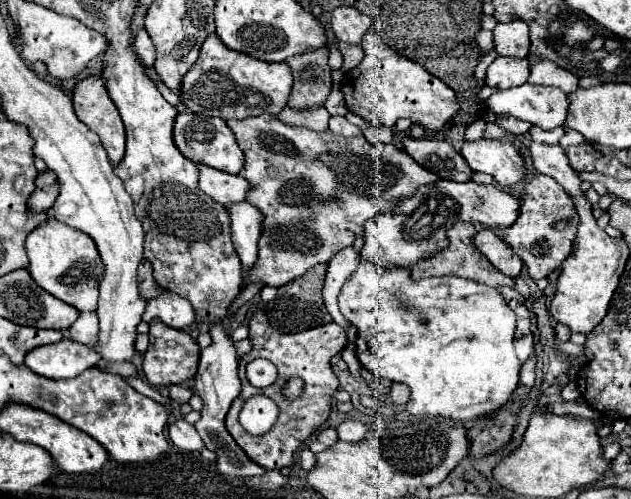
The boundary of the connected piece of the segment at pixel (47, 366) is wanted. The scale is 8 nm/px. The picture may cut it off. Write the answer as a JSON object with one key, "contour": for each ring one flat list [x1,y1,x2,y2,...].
{"contour":[[61,340,57,344,31,350,25,356,25,366,49,380,69,380,91,368,97,360,99,354,89,350,89,346,73,340]]}

